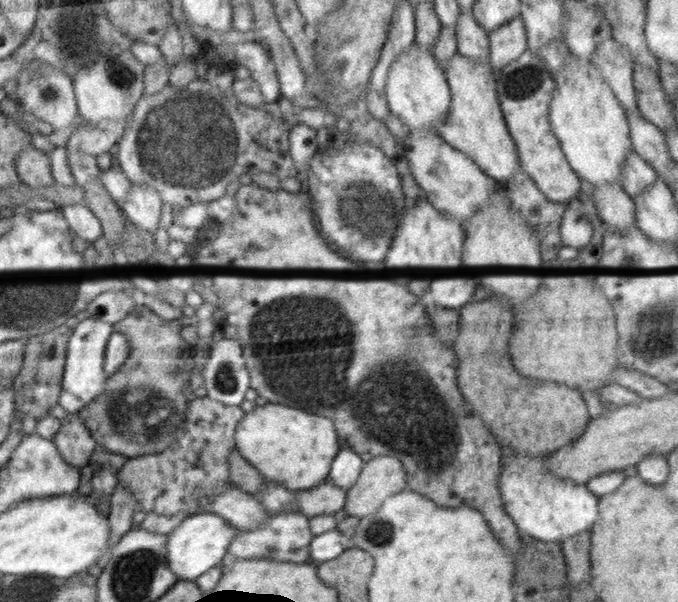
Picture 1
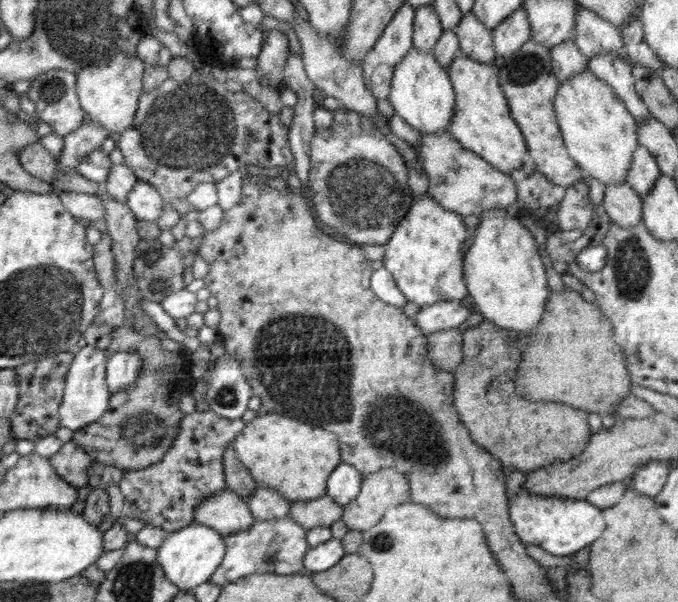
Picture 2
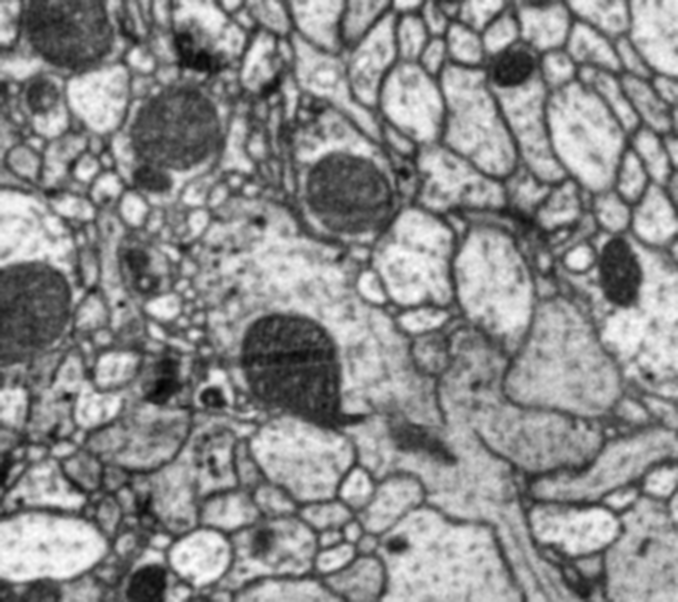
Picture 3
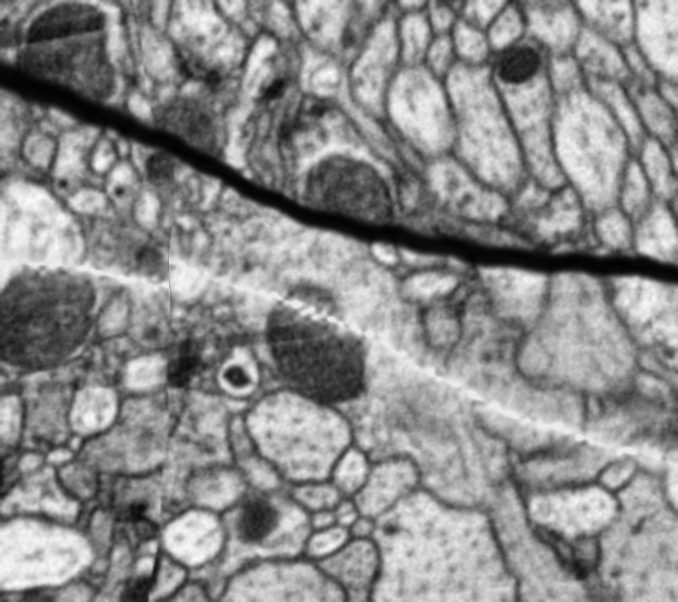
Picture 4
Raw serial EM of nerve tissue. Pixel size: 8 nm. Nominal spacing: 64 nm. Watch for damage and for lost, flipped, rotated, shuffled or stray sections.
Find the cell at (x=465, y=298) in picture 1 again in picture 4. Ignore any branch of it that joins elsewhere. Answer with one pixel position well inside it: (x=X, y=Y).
(x=425, y=287)

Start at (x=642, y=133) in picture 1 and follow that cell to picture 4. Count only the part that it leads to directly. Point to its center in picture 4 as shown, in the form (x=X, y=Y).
(x=656, y=161)

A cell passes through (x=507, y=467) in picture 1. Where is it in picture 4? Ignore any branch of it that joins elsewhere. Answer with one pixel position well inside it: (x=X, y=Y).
(x=572, y=514)

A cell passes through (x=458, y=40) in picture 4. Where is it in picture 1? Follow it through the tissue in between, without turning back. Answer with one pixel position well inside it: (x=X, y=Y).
(x=472, y=39)

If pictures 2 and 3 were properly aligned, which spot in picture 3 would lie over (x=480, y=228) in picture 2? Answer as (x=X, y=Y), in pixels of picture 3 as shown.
(x=466, y=227)

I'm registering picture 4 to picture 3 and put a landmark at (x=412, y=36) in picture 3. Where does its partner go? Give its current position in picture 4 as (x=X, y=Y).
(x=417, y=29)

